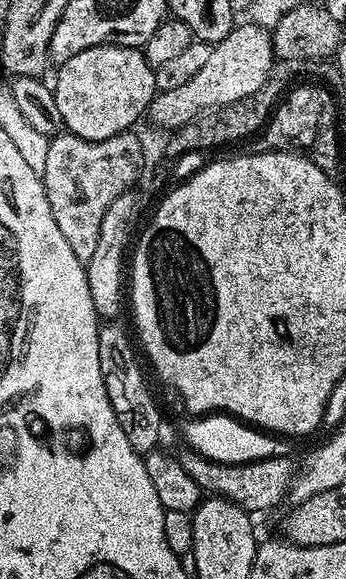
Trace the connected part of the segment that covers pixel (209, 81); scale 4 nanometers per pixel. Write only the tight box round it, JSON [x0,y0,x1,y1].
[147,22,275,130]

